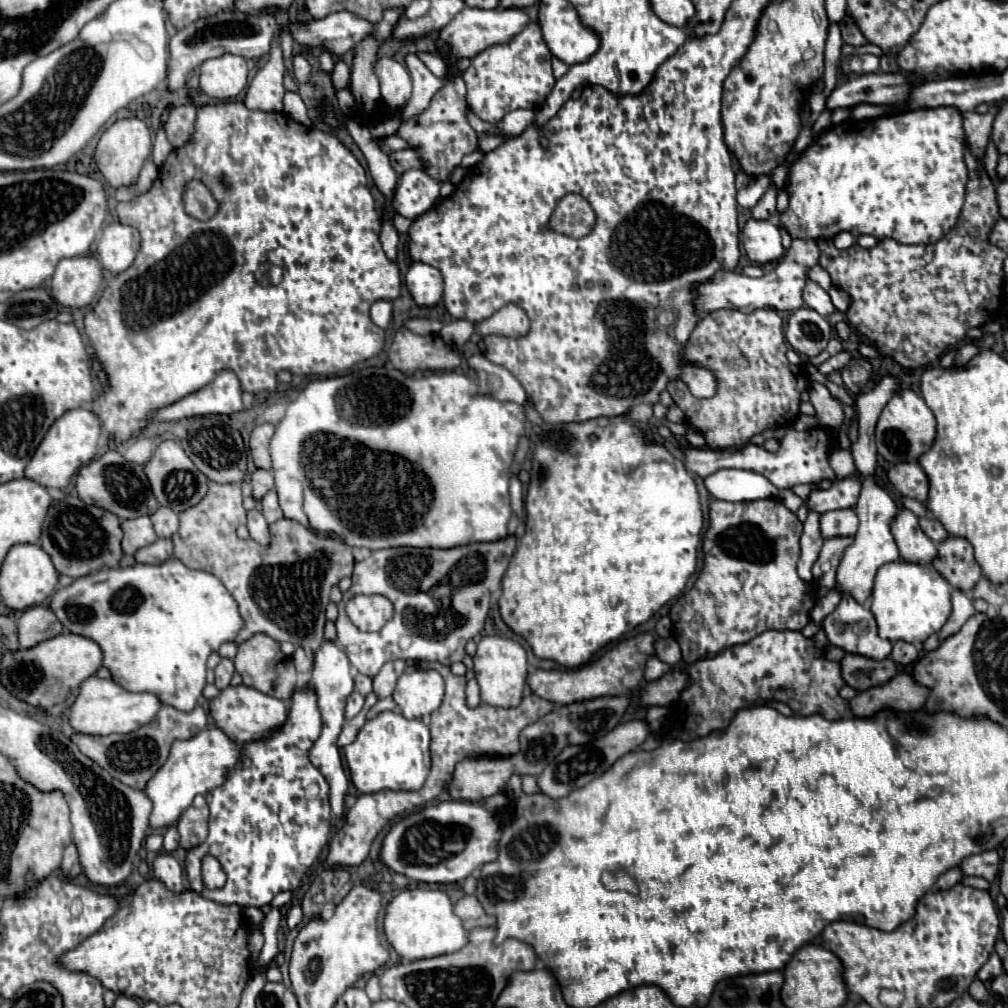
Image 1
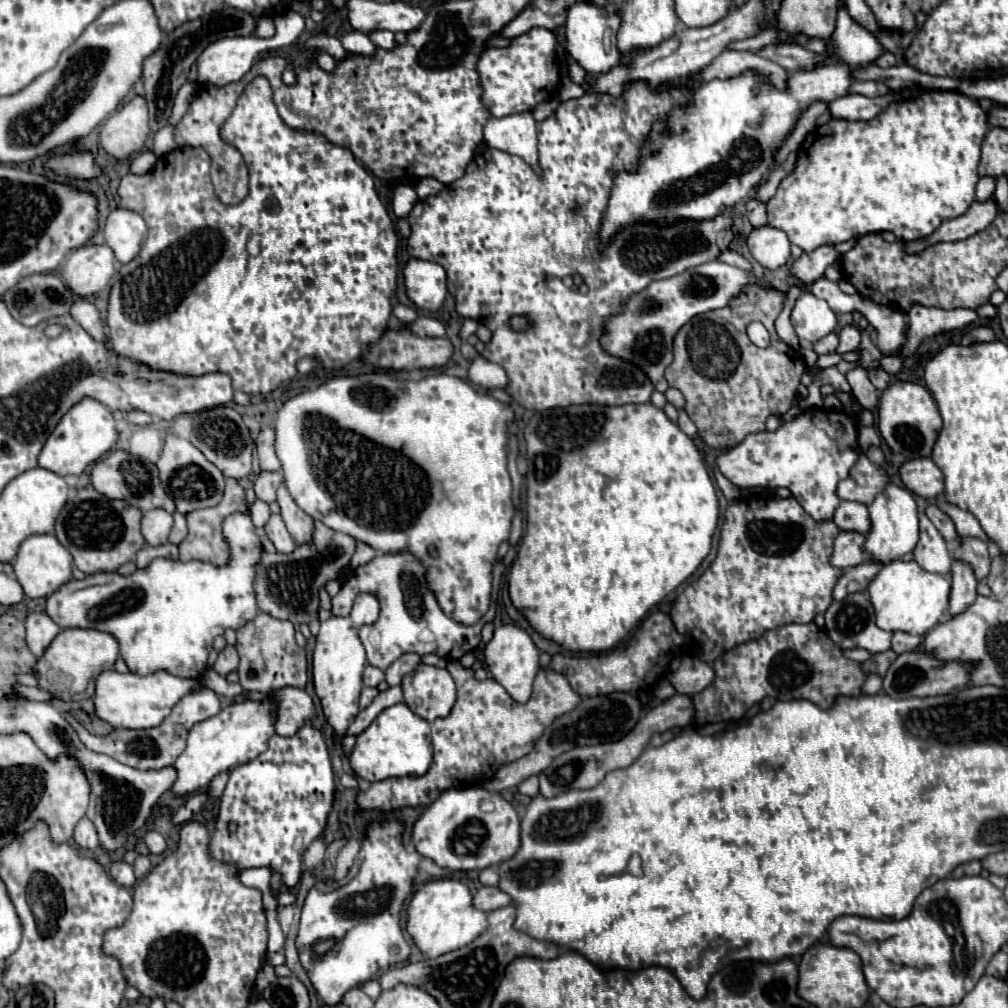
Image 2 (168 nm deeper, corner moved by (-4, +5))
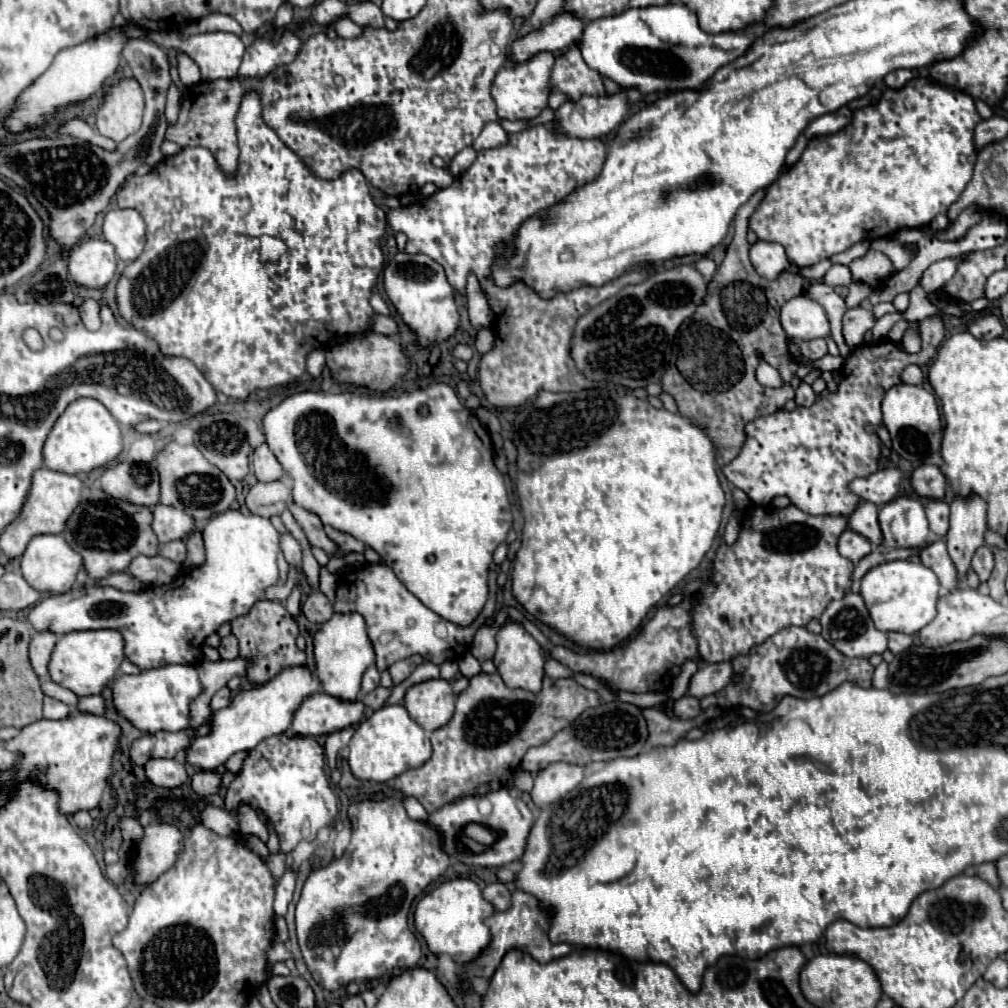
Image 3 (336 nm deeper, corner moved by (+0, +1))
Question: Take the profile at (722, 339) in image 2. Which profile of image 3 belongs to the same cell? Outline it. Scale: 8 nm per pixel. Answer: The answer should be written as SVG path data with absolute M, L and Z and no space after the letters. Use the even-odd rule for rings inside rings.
M757 190L751 200L739 208L735 216L733 242L711 280L707 300L677 332L675 366L687 382L661 382L663 390L675 398L681 416L689 418L711 438L719 466L729 464L739 454L747 438L745 426L749 422L783 408L785 402L795 396L789 380L797 372L797 362L787 350L787 336L779 324L779 306L775 298L783 298L785 304L799 296L805 284L799 274L789 272L781 272L775 280L767 280L757 274L749 260L749 218L765 198L765 192L767 190ZM761 360L767 360L779 370L785 382L785 400L783 396L765 396L763 386L755 380L755 368Z

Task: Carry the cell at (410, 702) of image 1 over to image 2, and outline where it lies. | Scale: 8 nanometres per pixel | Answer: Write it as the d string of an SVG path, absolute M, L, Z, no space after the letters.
M421 664L403 678L405 704L427 722L449 716L457 694L455 680L443 668Z

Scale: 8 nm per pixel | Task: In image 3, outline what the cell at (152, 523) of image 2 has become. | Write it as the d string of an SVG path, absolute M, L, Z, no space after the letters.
M157 504L153 508L151 528L159 538L159 544L165 544L171 540L185 540L189 532L195 530L195 522L191 516L179 512L177 508L167 508L165 504Z

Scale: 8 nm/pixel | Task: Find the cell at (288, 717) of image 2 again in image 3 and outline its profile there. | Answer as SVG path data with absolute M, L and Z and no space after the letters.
M317 692L301 702L285 734L289 738L331 734L335 730L361 722L363 714L365 708L361 702L343 702L339 698Z

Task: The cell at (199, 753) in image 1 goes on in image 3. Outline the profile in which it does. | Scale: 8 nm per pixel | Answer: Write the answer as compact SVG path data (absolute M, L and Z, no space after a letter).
M285 668L275 680L255 686L247 692L239 692L229 706L217 710L209 722L209 732L205 736L195 736L185 752L187 764L197 770L217 770L223 766L235 752L253 750L261 740L281 734L289 728L291 716L295 708L299 708L301 700L311 696L317 690L317 678L305 668Z

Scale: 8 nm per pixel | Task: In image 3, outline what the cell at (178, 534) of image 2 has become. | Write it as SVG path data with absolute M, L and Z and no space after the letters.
M171 540L171 542L167 542L167 544L161 546L161 554L167 556L169 560L175 560L175 562L181 564L185 560L185 554L187 554L185 542L183 540Z

